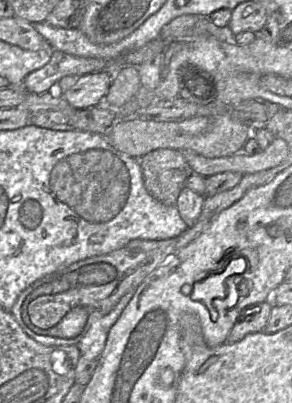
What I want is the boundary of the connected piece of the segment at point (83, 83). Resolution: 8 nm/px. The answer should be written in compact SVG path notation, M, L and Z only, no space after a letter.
M111 72L89 73L79 76L76 83L60 95L77 109L90 109L104 102L112 81Z

